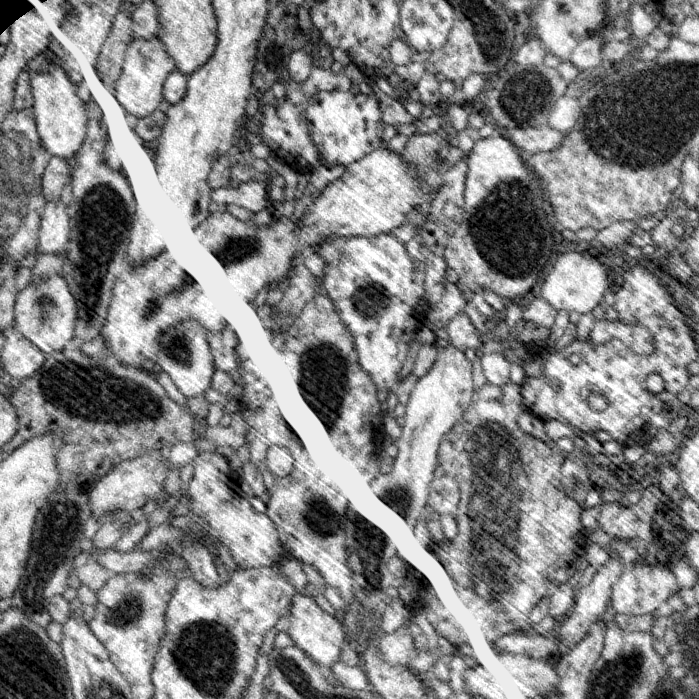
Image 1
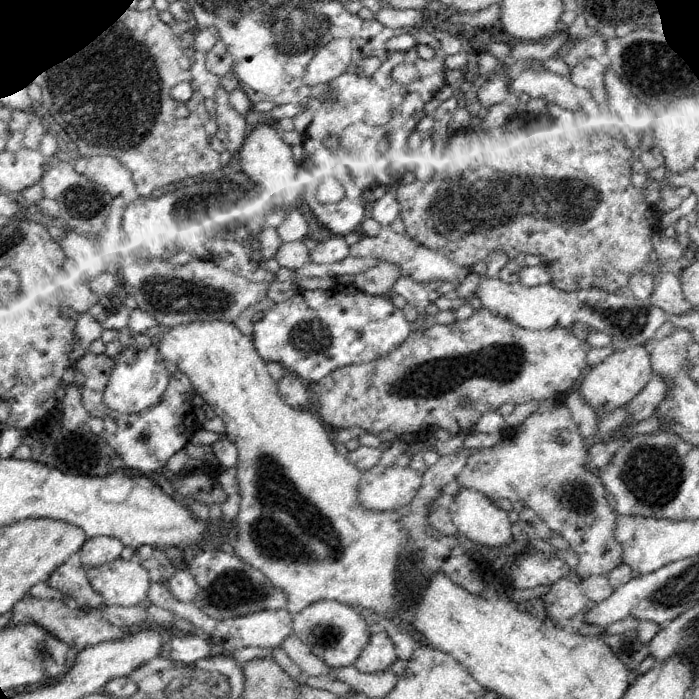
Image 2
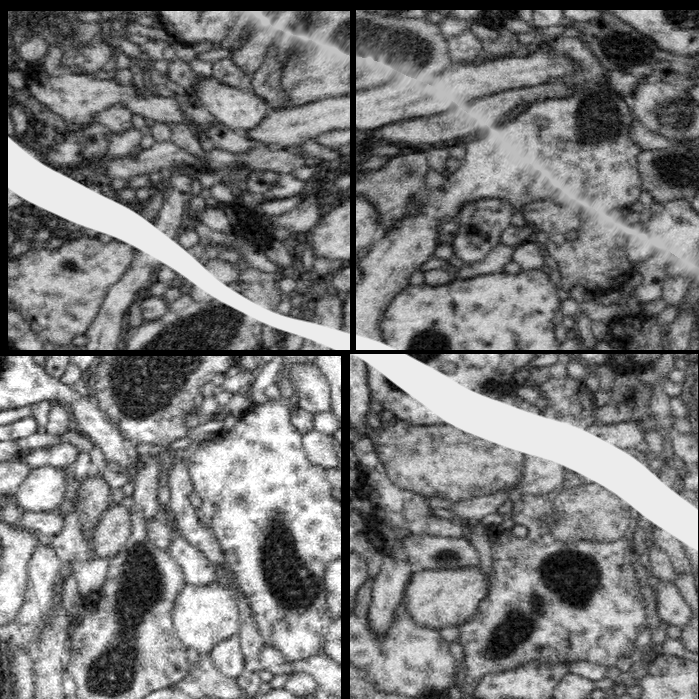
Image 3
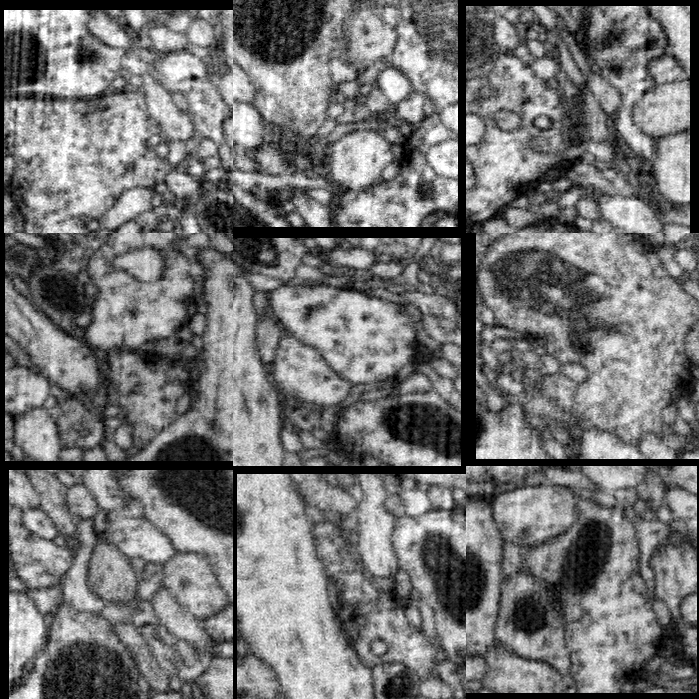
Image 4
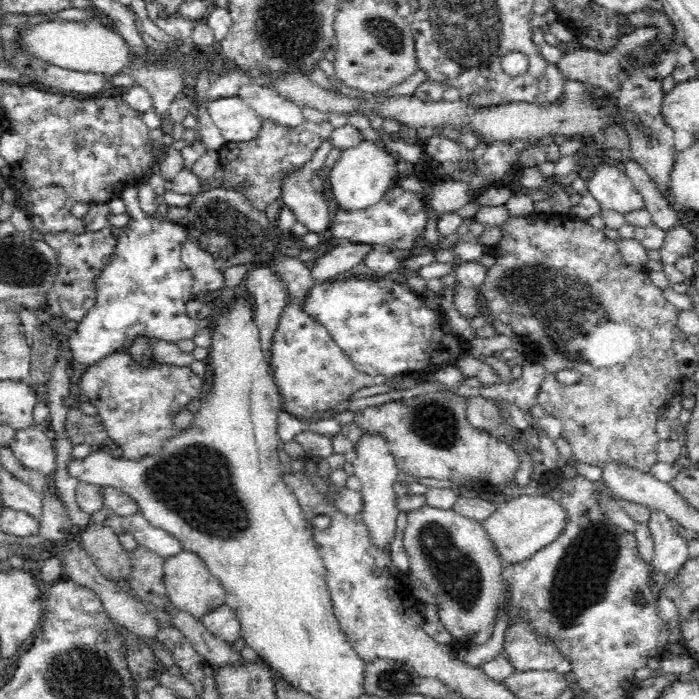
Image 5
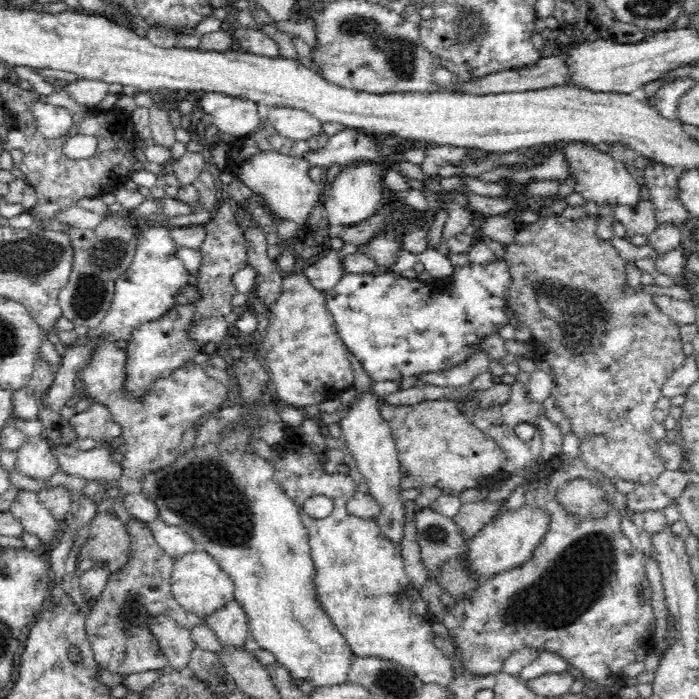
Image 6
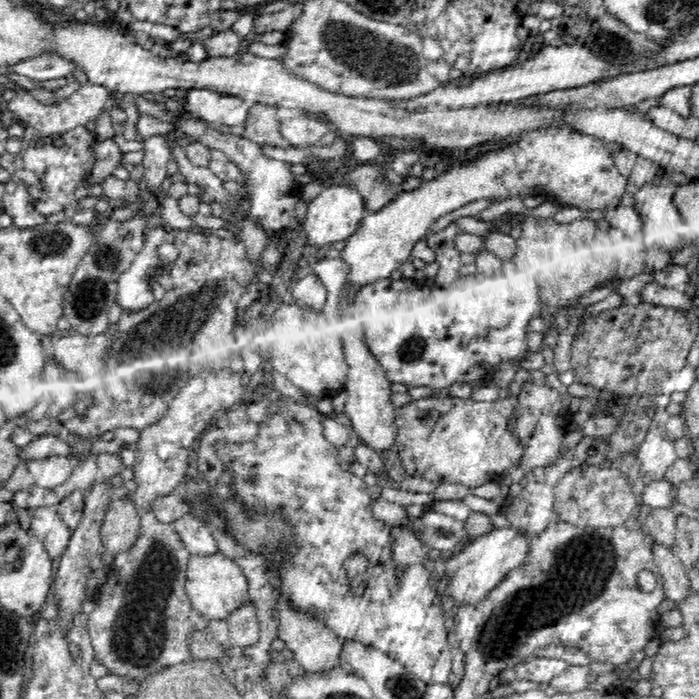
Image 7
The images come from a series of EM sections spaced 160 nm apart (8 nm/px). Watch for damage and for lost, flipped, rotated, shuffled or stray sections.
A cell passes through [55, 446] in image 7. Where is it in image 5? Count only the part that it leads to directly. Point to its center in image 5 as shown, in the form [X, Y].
[220, 489]

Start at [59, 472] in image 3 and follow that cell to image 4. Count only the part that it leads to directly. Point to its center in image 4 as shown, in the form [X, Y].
[35, 434]

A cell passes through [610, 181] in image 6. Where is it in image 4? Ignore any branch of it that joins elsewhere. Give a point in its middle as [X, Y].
[639, 219]

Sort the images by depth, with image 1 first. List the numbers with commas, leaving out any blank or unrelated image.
1, 2, 4, 5, 6, 7, 3

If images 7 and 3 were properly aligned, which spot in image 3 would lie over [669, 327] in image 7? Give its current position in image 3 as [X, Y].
[685, 322]

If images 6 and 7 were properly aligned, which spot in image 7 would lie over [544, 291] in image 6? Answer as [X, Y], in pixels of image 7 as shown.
[550, 289]

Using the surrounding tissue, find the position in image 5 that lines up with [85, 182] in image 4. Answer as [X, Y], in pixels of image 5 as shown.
[82, 172]

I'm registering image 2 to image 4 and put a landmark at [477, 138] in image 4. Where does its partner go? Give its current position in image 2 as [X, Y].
[348, 96]

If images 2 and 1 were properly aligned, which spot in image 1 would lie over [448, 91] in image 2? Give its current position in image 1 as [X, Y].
[617, 460]

